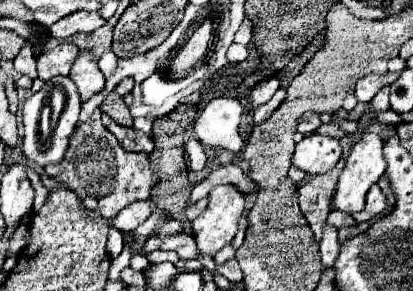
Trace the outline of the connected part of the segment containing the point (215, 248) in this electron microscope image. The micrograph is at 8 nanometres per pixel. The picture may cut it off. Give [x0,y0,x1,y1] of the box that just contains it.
[192,183,244,257]

